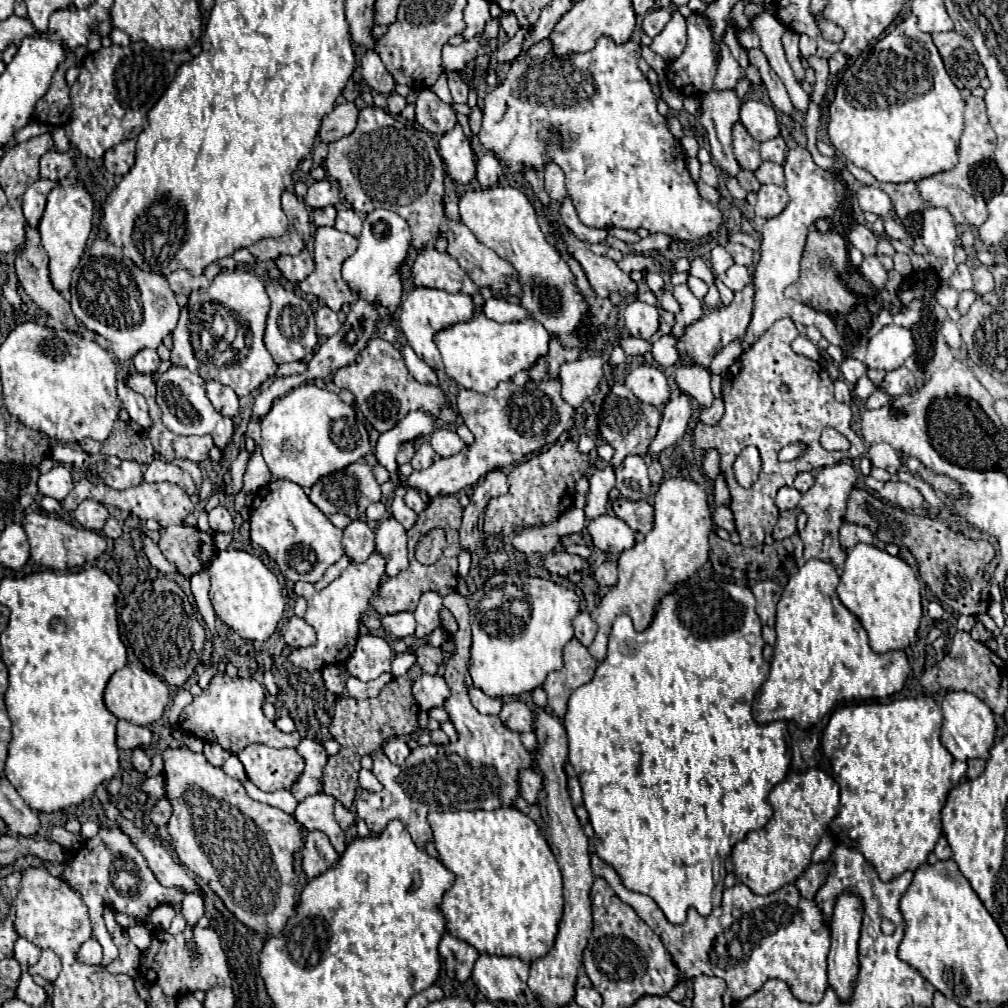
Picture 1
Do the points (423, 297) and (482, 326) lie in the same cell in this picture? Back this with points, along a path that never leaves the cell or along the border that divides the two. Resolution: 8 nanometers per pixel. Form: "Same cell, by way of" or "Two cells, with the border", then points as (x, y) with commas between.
Two cells, with the border (441, 370), (441, 355), (433, 340), (436, 331), (473, 317)

